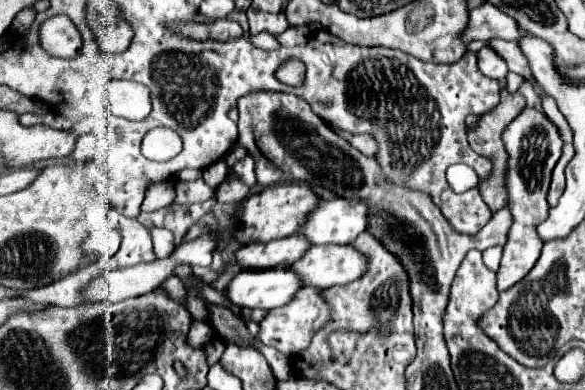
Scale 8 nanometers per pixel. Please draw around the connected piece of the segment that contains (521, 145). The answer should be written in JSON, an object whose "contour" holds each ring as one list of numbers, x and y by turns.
{"contour":[[526,107,504,131,502,135,506,143,506,151,510,155,508,159,508,171,506,171,506,189,510,197,510,211,514,215,514,223,508,235,508,243,504,245,504,257,498,275,498,291,506,291,508,287,516,285,520,279,524,279,534,263,538,261,538,255,542,251,542,239,536,233,536,227,546,219,548,215,548,187,550,187,550,175,556,165,556,161,562,155,562,139,558,135,558,129,550,123,550,119,534,109]]}

